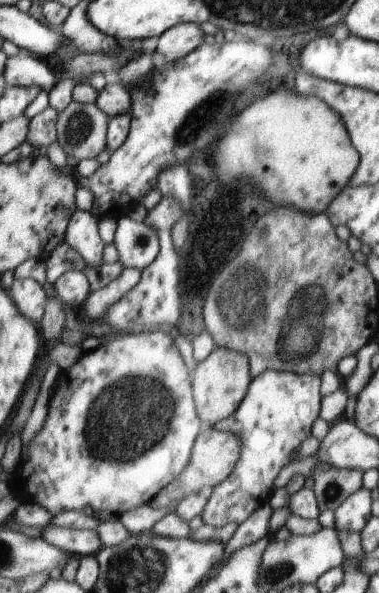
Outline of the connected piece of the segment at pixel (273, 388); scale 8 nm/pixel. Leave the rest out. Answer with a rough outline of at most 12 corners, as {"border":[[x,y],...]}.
{"border":[[264,371],[218,423],[240,458],[200,514],[239,525],[310,436],[314,374]]}

